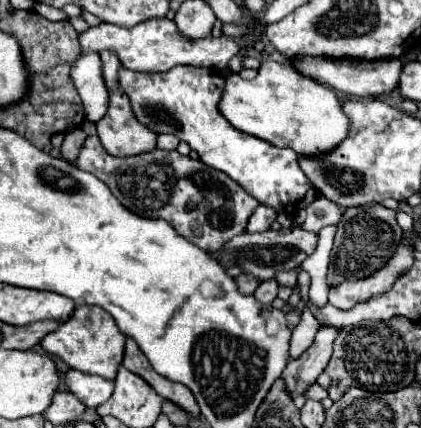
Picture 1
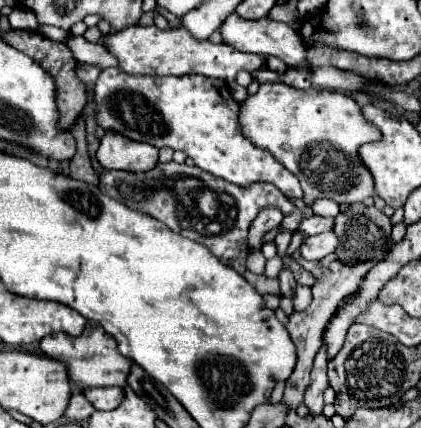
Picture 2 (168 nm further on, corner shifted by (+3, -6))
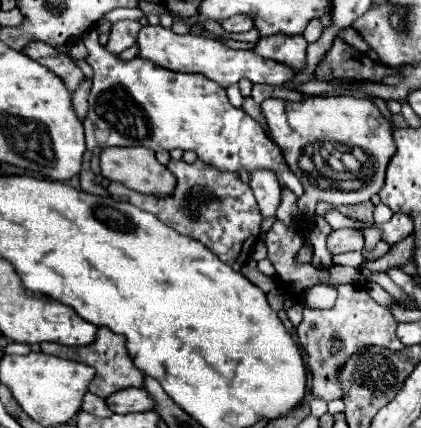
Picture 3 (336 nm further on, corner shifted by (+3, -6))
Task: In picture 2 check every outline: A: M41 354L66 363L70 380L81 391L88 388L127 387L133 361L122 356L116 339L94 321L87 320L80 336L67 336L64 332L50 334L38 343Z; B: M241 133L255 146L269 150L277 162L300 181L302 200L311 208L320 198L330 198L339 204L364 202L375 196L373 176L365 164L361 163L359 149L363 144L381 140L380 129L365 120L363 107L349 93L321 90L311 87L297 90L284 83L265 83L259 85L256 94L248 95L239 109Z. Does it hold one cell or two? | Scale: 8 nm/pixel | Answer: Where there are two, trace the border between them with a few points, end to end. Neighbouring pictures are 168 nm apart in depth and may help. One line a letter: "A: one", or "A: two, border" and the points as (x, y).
A: one
B: one

